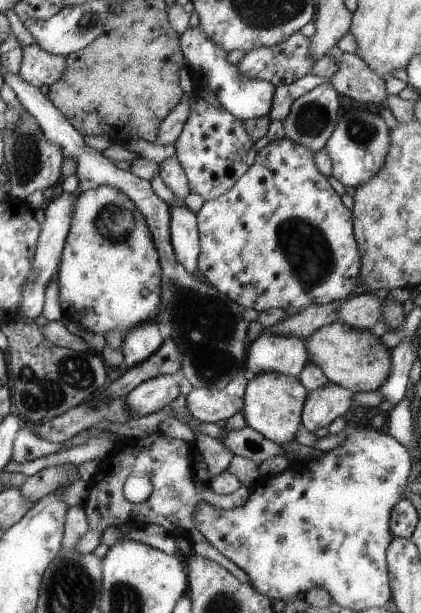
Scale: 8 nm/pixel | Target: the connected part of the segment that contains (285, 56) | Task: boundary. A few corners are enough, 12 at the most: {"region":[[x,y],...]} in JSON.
{"region":[[299,31],[284,43],[245,53],[244,79],[288,85],[315,63],[310,38]]}

